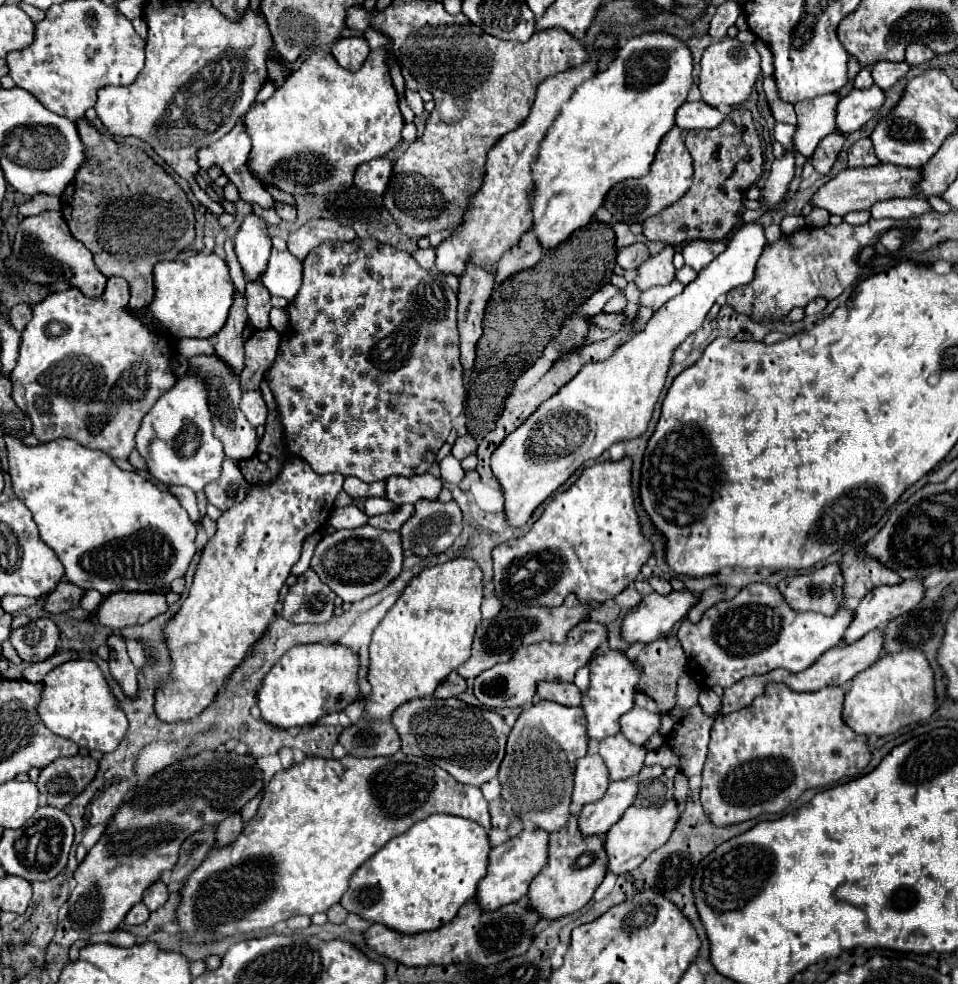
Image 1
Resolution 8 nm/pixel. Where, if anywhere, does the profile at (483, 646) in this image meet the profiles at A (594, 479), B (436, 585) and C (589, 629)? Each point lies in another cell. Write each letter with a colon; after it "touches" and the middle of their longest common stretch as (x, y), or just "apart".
A: touches (556, 605)
B: touches (471, 646)
C: touches (529, 645)

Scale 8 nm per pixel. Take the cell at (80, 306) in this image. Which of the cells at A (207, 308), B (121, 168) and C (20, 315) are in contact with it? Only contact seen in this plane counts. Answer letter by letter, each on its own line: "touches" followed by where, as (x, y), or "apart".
A: touches (168, 333)
B: touches (128, 288)
C: touches (29, 320)

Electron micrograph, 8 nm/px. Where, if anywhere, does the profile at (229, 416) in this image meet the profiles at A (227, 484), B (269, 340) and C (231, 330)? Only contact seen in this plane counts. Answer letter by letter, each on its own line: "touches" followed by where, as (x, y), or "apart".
A: touches (232, 460)
B: touches (240, 384)
C: touches (226, 364)

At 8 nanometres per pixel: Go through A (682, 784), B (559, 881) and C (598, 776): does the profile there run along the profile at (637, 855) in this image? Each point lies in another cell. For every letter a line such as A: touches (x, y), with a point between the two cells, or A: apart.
A: touches (677, 803)
B: touches (605, 852)
C: apart

